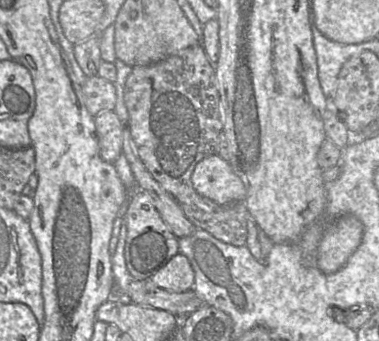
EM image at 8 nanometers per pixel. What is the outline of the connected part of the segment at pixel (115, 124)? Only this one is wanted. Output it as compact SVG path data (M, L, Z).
M114 110L95 116L99 154L103 160L114 164L122 153L124 125Z

